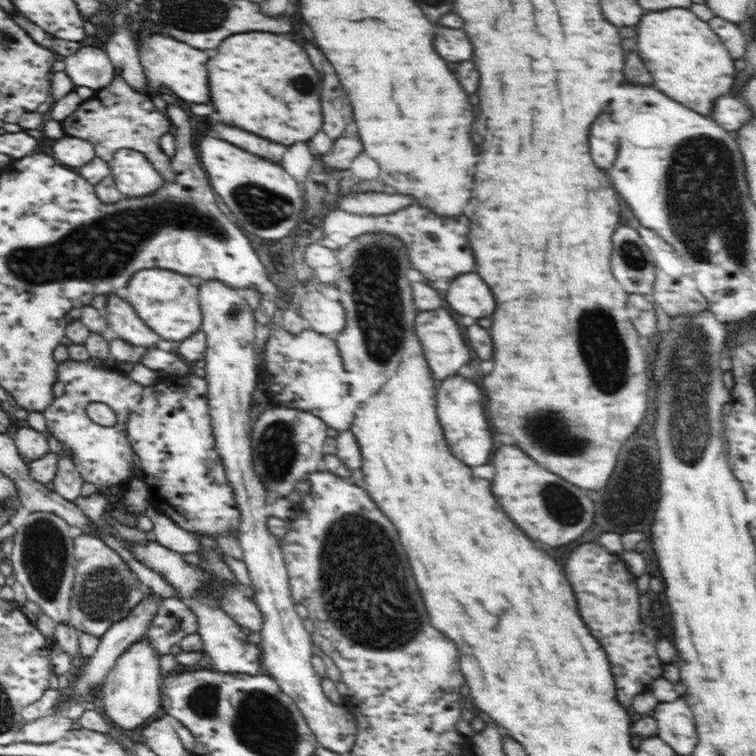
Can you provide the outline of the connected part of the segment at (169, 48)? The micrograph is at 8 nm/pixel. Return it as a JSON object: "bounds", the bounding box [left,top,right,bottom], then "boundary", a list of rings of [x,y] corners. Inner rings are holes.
{"bounds":[139,34,210,104],"boundary":[[[152,34],[144,40],[142,48],[139,49],[140,64],[146,75],[148,90],[154,96],[154,92],[162,86],[170,88],[180,100],[192,102],[192,104],[210,104],[210,90],[208,90],[208,72],[206,52],[200,52],[184,42],[178,42],[174,38],[166,38],[160,34]]]}

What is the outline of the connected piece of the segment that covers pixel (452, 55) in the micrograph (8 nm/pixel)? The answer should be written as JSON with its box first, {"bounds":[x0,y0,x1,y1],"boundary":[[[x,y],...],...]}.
{"bounds":[434,26,472,62],"boundary":[[[438,26],[434,36],[434,48],[448,62],[462,62],[472,58],[472,44],[462,30]]]}

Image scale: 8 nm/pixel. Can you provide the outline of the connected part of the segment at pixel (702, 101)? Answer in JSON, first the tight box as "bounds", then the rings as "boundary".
{"bounds":[635,7,738,117],"boundary":[[[668,7],[659,11],[647,11],[635,24],[638,38],[638,54],[654,78],[653,87],[676,102],[706,117],[712,117],[713,102],[726,94],[738,72],[725,44],[711,26],[697,17],[689,8]]]}

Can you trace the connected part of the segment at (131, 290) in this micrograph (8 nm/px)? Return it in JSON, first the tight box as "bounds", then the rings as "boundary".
{"bounds":[125,268,202,342],"boundary":[[[160,268],[142,270],[128,279],[126,294],[125,299],[132,305],[144,325],[163,340],[182,342],[198,332],[202,326],[199,288],[190,282],[190,277]]]}

